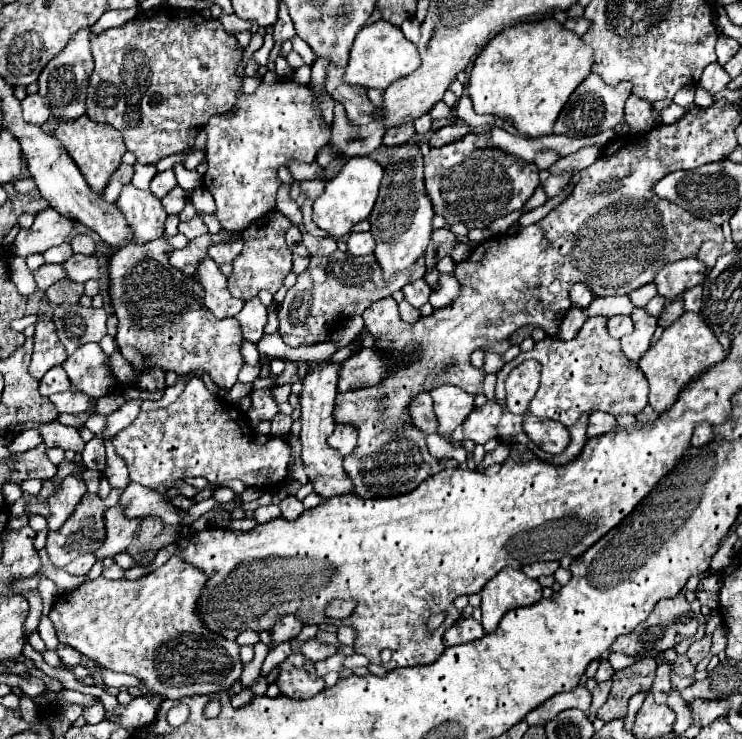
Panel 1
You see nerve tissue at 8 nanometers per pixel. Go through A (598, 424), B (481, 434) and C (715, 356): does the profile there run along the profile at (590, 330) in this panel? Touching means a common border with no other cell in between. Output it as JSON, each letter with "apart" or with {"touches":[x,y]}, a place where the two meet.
{"A":{"touches":[592,413]},"B":{"touches":[500,415]},"C":{"touches":[646,380]}}

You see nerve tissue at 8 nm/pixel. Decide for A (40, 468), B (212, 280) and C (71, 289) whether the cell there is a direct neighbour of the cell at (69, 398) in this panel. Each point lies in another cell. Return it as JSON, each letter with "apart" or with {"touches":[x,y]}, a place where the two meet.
{"A":"apart","B":"apart","C":"apart"}

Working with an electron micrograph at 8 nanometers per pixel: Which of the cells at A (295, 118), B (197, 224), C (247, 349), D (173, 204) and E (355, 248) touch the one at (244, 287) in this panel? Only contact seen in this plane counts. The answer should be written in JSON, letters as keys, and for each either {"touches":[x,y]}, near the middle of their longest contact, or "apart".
{"A":{"touches":[257,218]},"B":"apart","C":"apart","D":"apart","E":"apart"}

